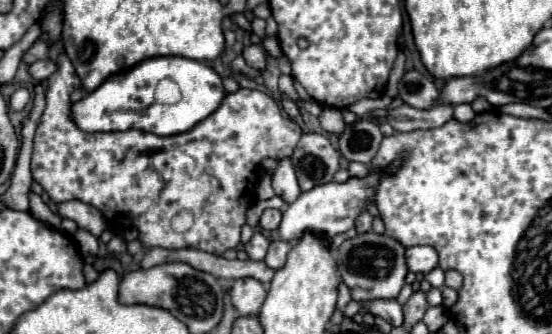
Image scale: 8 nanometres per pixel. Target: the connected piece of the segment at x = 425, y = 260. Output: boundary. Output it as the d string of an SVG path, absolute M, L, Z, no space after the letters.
M413 246L405 250L407 268L415 274L427 274L429 270L437 268L437 252L431 246Z

